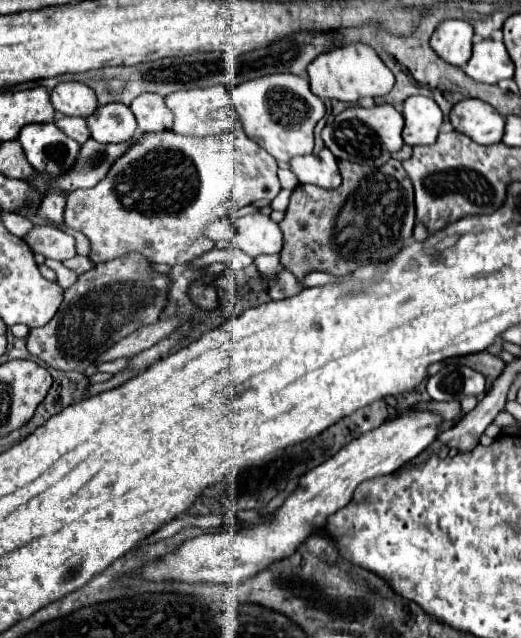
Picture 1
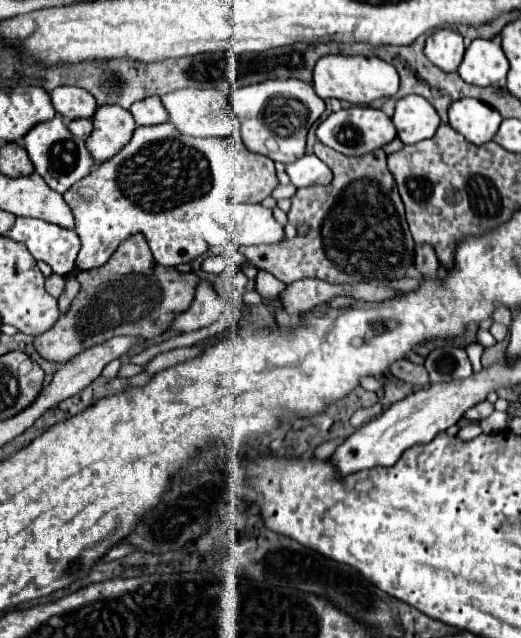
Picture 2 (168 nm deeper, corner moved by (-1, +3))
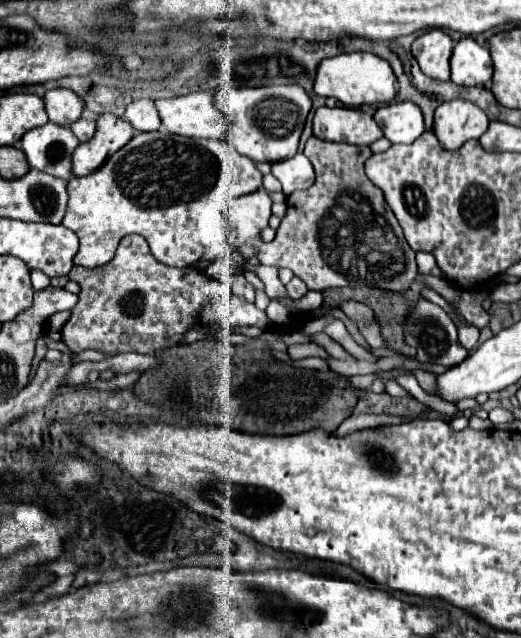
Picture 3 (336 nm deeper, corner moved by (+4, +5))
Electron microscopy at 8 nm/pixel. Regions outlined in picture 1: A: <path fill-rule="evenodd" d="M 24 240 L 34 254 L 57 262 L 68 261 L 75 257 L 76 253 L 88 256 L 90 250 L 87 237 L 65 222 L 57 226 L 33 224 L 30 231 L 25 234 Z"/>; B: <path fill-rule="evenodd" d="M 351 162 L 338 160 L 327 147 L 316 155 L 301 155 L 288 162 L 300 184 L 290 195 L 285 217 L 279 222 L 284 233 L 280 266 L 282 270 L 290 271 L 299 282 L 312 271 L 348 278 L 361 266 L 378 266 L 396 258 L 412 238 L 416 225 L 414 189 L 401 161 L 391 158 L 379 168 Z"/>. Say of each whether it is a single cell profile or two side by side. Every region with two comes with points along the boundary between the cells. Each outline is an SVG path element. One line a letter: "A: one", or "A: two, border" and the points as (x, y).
A: two, border (55, 227), (66, 231), (74, 239), (77, 252)
B: two, border (338, 160), (337, 165), (341, 181), (334, 188), (327, 189), (310, 183), (300, 184)

